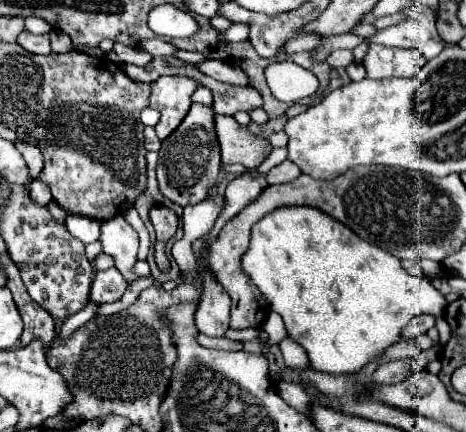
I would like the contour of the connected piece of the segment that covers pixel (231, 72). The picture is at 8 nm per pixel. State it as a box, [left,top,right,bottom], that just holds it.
[197,59,249,87]

